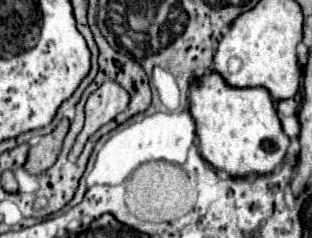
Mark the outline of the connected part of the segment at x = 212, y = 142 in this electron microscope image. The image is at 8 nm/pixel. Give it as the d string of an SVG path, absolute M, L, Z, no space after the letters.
M211 71L189 87L189 111L197 125L199 151L213 151L213 167L223 167L233 177L263 175L283 163L289 139L281 131L277 111L265 87L231 87Z

